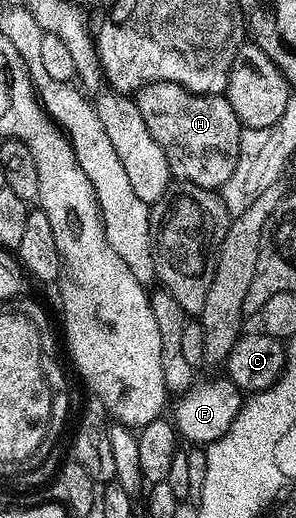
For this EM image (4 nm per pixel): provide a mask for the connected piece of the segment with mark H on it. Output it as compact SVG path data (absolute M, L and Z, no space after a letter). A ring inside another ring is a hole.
M156 81L138 88L136 102L140 117L144 117L144 125L148 125L148 133L152 133L152 137L156 137L156 145L164 149L164 157L168 157L170 173L175 180L200 185L209 191L218 191L225 185L240 157L240 139L244 130L236 113L232 113L232 105L226 100L225 94L198 95L178 83Z

